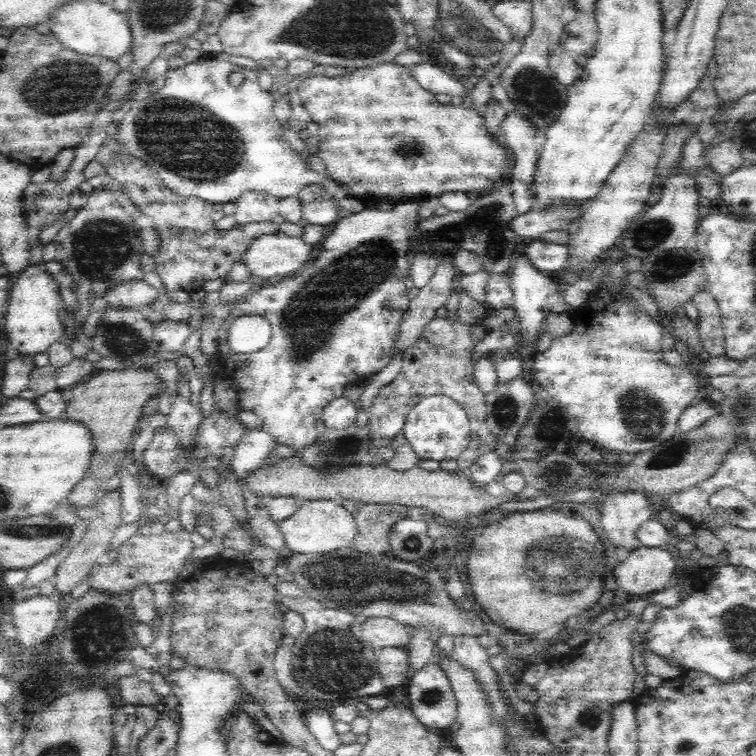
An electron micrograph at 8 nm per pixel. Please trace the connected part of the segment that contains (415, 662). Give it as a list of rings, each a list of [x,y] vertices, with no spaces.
[[[418,627],[412,629],[410,643],[404,648],[409,660],[408,679],[416,673],[420,672],[435,655],[436,639],[428,633],[426,627]]]

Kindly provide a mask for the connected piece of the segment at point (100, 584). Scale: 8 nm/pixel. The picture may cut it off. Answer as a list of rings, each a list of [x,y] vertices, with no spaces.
[[[164,530],[163,533],[156,535],[132,535],[117,548],[119,556],[116,562],[104,566],[97,565],[94,568],[88,582],[90,590],[106,592],[116,598],[121,594],[134,592],[140,584],[175,583],[185,571],[184,565],[194,548],[190,532],[186,530],[177,532]]]

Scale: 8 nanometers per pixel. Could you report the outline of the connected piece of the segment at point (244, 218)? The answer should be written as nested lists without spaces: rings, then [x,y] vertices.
[[[245,192],[235,200],[236,212],[233,216],[236,225],[271,222],[279,215],[278,202],[279,199],[266,193]]]

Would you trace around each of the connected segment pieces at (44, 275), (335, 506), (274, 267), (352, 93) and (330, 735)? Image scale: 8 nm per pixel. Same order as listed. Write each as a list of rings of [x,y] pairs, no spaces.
[[[44,260],[38,265],[28,265],[20,273],[9,289],[2,332],[6,332],[10,346],[18,350],[20,356],[34,356],[46,353],[52,344],[63,339],[62,318],[67,311],[60,296],[59,282],[49,273]]]
[[[280,496],[267,501],[270,518],[279,525],[286,547],[294,554],[327,554],[352,546],[357,533],[354,517],[335,499],[304,500]]]
[[[277,231],[254,239],[244,250],[241,261],[251,275],[264,282],[277,281],[303,269],[316,250],[317,246],[306,244],[300,237]]]
[[[385,62],[347,71],[339,78],[304,76],[300,81],[297,88],[300,100],[310,121],[318,125],[318,157],[326,165],[328,176],[342,186],[347,195],[392,200],[391,203],[422,201],[443,192],[489,192],[510,175],[510,152],[489,136],[483,116],[472,108],[440,104],[433,93],[418,85],[409,67]]]
[[[312,708],[305,716],[305,723],[310,734],[325,751],[334,751],[340,746],[339,734],[334,729],[334,720],[327,709]]]

